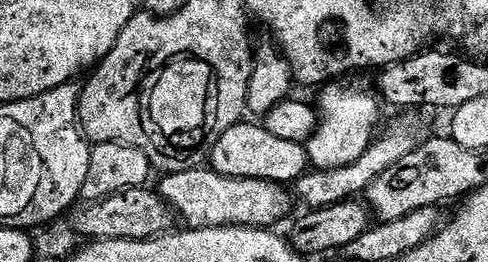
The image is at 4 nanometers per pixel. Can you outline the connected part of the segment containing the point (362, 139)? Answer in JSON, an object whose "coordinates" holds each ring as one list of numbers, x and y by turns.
{"coordinates":[[338,80,320,87,321,99,315,102,320,121,309,141,304,143,312,169,347,168,347,164,355,164,355,160,359,160,359,156,363,156,363,152,367,152,367,148,375,141,377,121,381,118,381,110,383,111,378,95,373,92,368,94,357,86,344,86,345,84]]}

